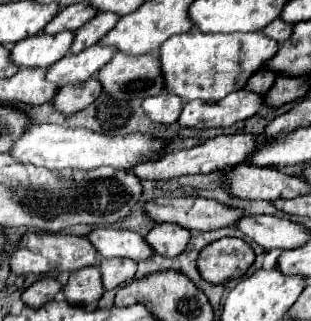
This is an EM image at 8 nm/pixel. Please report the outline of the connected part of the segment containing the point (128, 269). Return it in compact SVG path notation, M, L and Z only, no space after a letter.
M118 257L104 259L100 263L100 271L102 271L104 289L116 289L134 279L136 263L132 259L118 259Z

